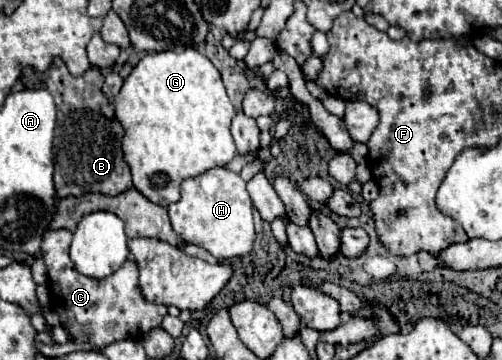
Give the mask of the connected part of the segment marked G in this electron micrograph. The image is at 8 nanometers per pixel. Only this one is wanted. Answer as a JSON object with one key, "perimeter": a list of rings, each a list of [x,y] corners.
{"perimeter":[[[188,47],[180,53],[160,51],[142,57],[132,73],[126,77],[112,105],[116,111],[116,119],[124,129],[122,153],[124,161],[132,169],[134,187],[156,205],[168,207],[170,203],[176,203],[180,199],[180,183],[184,179],[196,177],[218,165],[226,165],[236,155],[234,139],[230,133],[230,121],[236,111],[226,95],[218,69],[194,47]]]}

